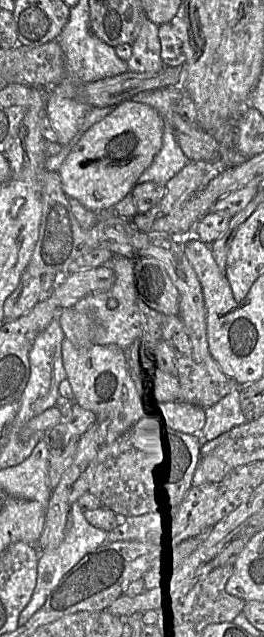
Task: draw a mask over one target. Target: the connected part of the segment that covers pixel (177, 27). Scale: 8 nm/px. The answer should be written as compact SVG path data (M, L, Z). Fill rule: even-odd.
M175 16L167 23L158 25L161 58L165 66L182 66L192 57L192 46L183 18Z

